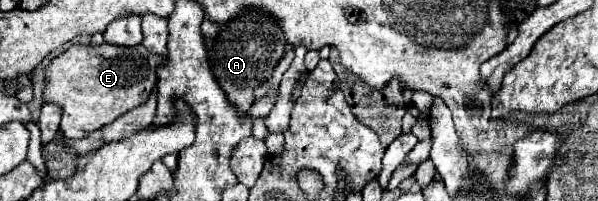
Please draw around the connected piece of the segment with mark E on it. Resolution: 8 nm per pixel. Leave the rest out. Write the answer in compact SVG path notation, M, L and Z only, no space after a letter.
M103 43L99 47L75 45L47 67L45 103L57 103L63 109L61 131L67 139L81 139L113 123L119 115L143 105L157 83L157 67L165 57L153 55L143 45L117 47Z

